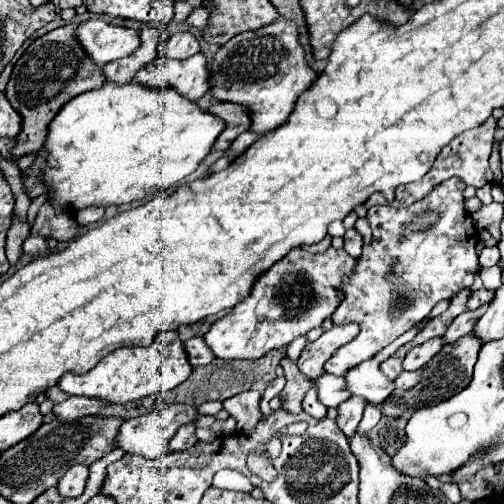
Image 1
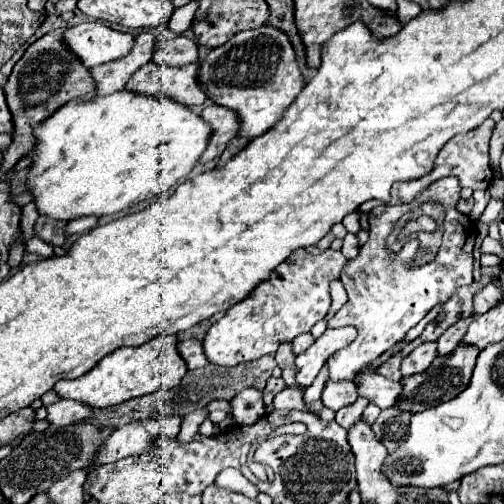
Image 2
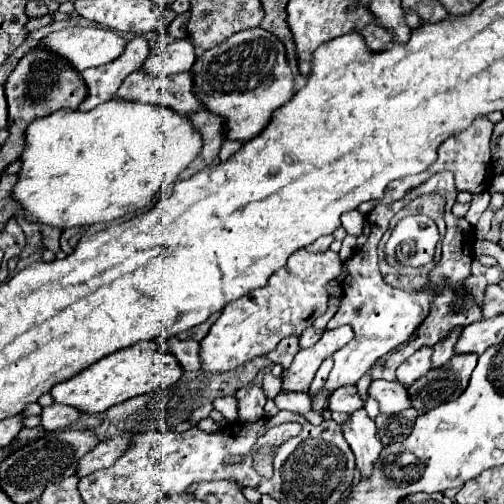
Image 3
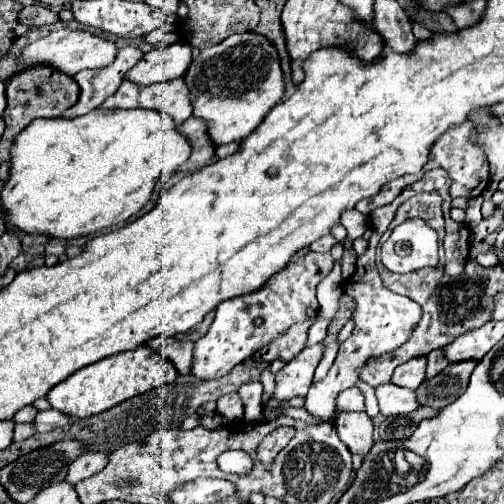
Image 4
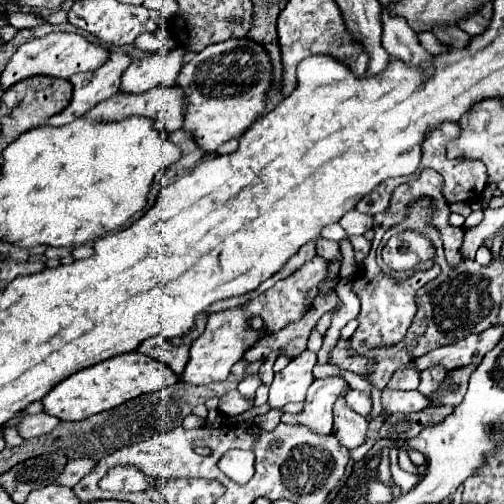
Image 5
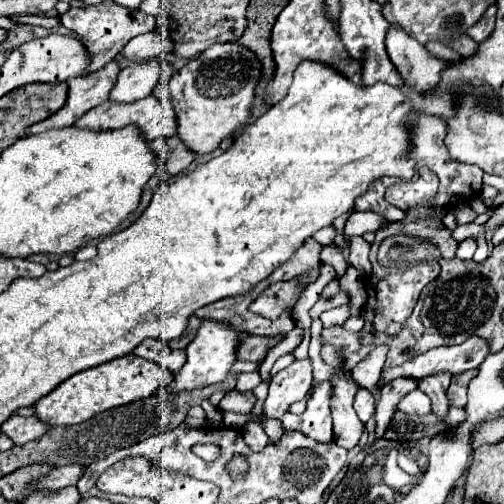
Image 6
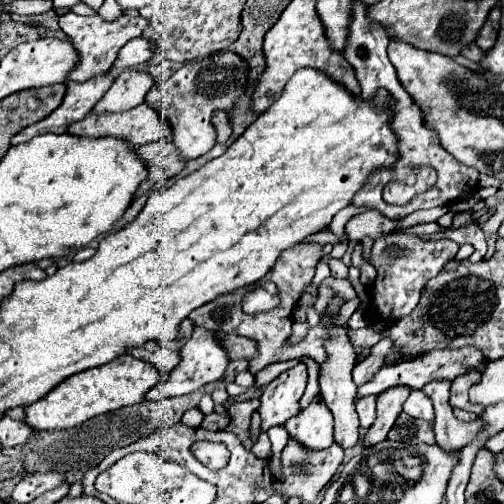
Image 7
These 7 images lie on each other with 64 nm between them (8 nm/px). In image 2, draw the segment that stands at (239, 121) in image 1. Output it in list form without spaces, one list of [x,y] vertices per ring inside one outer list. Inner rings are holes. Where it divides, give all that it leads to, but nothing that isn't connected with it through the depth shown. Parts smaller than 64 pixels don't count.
[[[216,104],[206,106],[200,116],[204,118],[204,122],[208,122],[212,134],[208,138],[208,148],[202,156],[202,162],[210,162],[216,156],[220,156],[228,144],[230,138],[236,136],[236,128],[240,128],[240,122],[236,120],[234,112],[228,112],[226,108],[220,108]]]

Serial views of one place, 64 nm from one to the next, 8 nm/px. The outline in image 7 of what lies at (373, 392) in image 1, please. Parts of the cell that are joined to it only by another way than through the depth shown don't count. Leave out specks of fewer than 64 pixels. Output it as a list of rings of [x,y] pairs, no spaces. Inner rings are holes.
[[[422,390],[410,392],[408,400],[404,402],[404,412],[406,412],[408,416],[412,416],[412,418],[420,418],[420,420],[428,420],[428,422],[434,420],[432,400],[430,400]]]

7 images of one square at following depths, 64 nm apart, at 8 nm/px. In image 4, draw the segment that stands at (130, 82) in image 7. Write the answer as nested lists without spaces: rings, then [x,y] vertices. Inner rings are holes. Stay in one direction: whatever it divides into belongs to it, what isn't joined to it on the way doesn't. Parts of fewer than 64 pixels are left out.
[[[176,42],[168,48],[154,48],[152,52],[144,54],[140,64],[132,66],[132,70],[126,72],[126,80],[138,86],[170,82],[184,76],[188,62],[192,62],[192,50],[184,42]]]

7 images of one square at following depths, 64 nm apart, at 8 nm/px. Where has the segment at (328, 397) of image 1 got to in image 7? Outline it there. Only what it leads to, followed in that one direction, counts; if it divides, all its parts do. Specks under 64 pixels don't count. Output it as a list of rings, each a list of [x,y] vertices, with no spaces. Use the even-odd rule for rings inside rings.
[[[366,396],[364,400],[358,400],[356,412],[358,412],[358,418],[360,418],[360,426],[368,428],[376,420],[376,398]]]

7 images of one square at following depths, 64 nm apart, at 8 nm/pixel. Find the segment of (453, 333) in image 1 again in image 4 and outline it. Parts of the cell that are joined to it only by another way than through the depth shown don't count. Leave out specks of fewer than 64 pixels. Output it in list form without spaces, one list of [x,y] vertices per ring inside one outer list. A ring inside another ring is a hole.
[[[440,350],[430,352],[430,354],[428,354],[428,364],[426,364],[426,378],[424,378],[424,382],[432,380],[432,378],[434,378],[436,374],[440,374],[446,366],[448,366],[448,362],[444,360],[444,356],[440,356]]]

